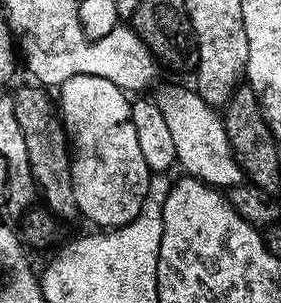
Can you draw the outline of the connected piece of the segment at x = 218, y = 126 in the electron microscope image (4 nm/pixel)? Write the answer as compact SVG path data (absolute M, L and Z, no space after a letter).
M189 89L177 91L174 95L165 95L159 99L159 106L167 121L167 129L171 129L171 137L175 141L177 163L185 166L190 176L218 189L233 189L242 182L241 164L237 162L233 146L229 144L222 116L210 107L196 90Z

